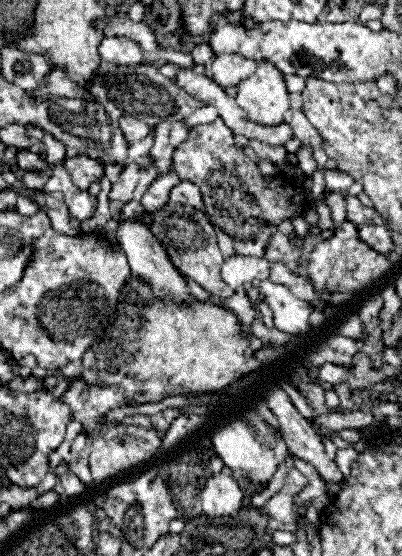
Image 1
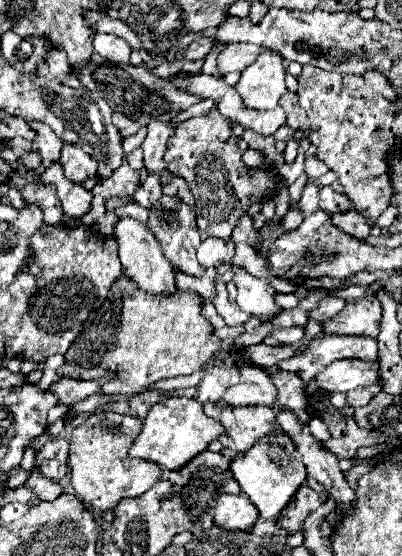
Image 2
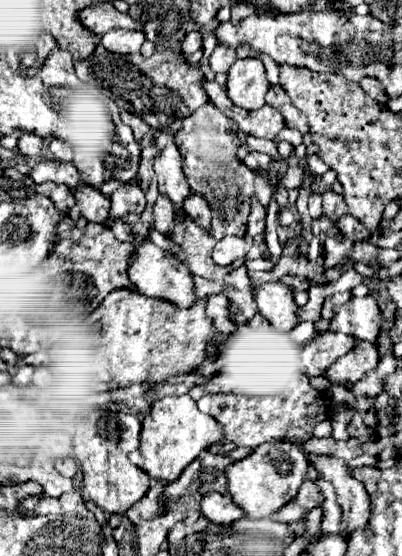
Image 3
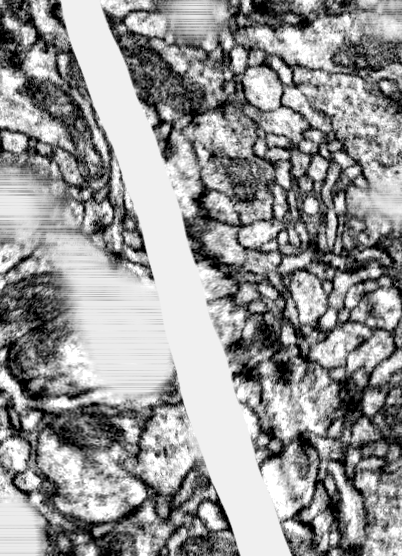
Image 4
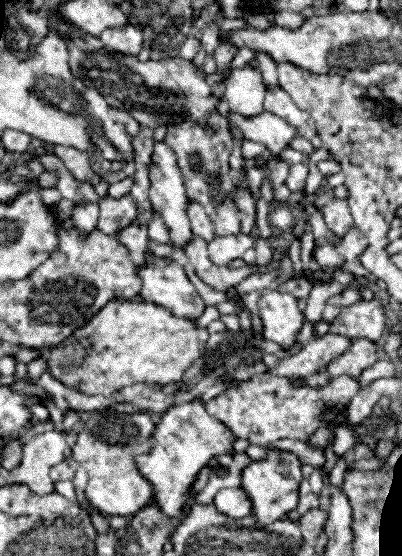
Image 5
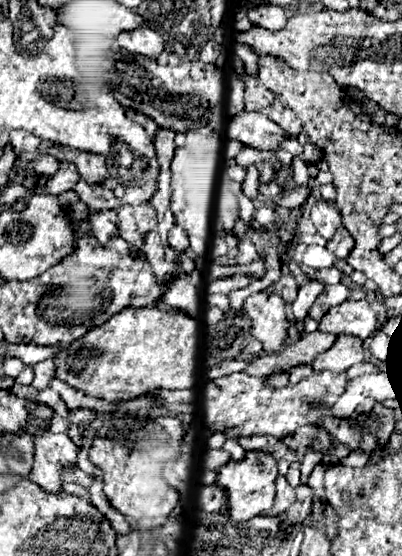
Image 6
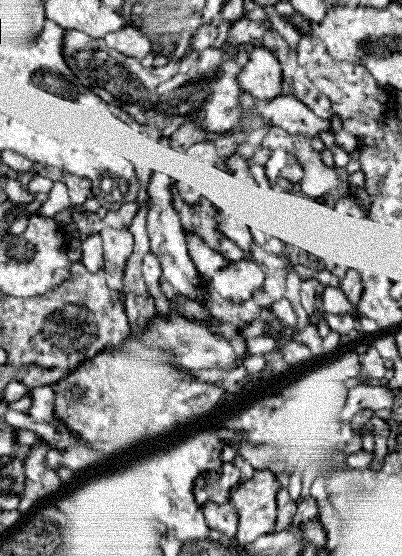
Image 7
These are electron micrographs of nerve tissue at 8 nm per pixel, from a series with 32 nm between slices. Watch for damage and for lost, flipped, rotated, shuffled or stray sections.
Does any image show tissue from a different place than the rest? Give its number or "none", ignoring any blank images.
none

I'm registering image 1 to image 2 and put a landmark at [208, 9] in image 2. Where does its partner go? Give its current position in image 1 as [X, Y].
[207, 15]

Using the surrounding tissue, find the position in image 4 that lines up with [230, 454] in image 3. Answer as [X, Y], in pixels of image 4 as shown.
[262, 448]

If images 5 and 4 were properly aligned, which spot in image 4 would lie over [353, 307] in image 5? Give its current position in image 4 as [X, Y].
[373, 296]

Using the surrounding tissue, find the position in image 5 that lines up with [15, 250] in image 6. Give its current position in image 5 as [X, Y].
[5, 249]

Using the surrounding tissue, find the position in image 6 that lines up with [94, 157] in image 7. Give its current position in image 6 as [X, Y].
[112, 134]

